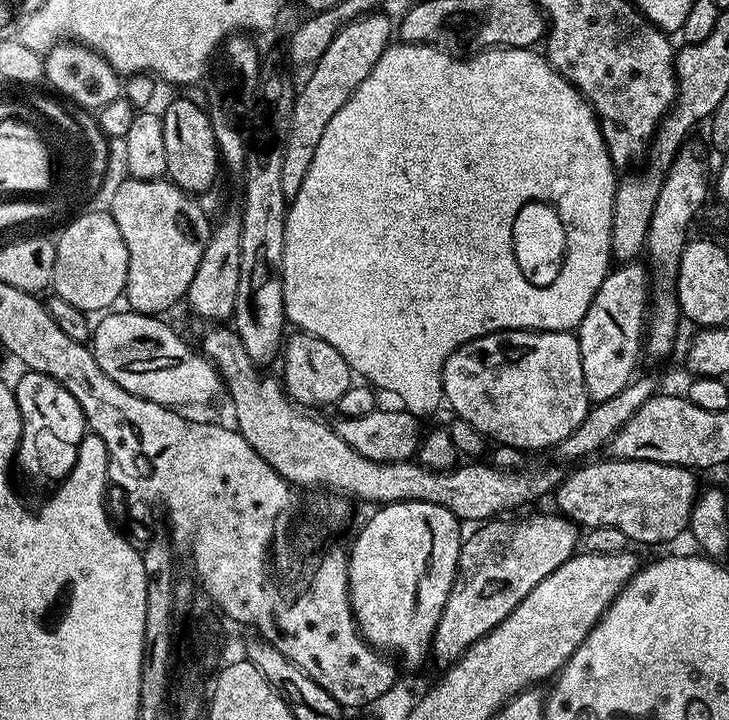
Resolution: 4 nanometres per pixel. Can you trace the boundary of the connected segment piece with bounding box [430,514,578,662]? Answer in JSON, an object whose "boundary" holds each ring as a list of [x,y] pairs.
{"boundary":[[[559,514],[532,516],[529,520],[518,521],[517,524],[511,524],[508,518],[493,518],[477,528],[480,529],[469,540],[467,537],[461,543],[460,567],[456,569],[456,577],[442,610],[442,618],[432,636],[431,655],[444,660],[443,662],[456,660],[471,644],[478,642],[478,638],[494,630],[494,626],[501,624],[510,610],[514,610],[514,606],[518,606],[518,602],[522,602],[522,598],[526,598],[526,594],[530,594],[530,590],[534,590],[534,586],[538,586],[538,582],[542,582],[546,574],[554,574],[554,570],[558,570],[558,566],[570,559],[578,548],[577,525]]]}

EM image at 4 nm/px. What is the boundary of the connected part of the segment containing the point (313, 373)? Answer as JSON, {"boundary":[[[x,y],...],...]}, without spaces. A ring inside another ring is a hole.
{"boundary":[[[299,330],[293,331],[287,337],[282,348],[282,361],[284,360],[284,376],[282,383],[288,395],[301,406],[307,404],[328,404],[335,405],[342,394],[351,388],[354,383],[354,373],[352,367],[330,346],[330,342],[322,342],[322,338],[312,336],[308,332]]]}

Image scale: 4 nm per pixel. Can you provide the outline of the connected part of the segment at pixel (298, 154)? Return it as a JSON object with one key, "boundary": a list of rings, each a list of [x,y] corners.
{"boundary":[[[377,10],[370,16],[361,16],[358,20],[351,20],[349,24],[340,28],[334,42],[326,46],[326,54],[322,54],[322,58],[316,64],[311,65],[309,72],[312,73],[309,74],[308,81],[304,85],[302,83],[299,85],[294,102],[294,114],[290,118],[290,134],[286,138],[286,154],[282,158],[282,194],[284,196],[291,198],[298,194],[298,190],[302,190],[302,181],[306,179],[306,174],[310,170],[310,162],[314,162],[314,150],[318,150],[318,142],[322,142],[322,134],[326,126],[330,126],[330,118],[334,118],[334,114],[338,114],[338,110],[346,106],[350,94],[354,94],[354,90],[362,86],[366,74],[374,70],[374,62],[382,58],[382,54],[393,39],[394,20],[383,16],[384,14],[383,11]]]}

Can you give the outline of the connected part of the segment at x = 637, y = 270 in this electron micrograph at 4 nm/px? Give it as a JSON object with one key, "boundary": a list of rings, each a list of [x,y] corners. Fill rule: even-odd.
{"boundary":[[[624,262],[613,267],[598,286],[590,310],[578,329],[582,376],[586,378],[589,401],[614,398],[637,375],[636,363],[644,352],[646,321],[650,315],[650,273],[643,263]]]}

